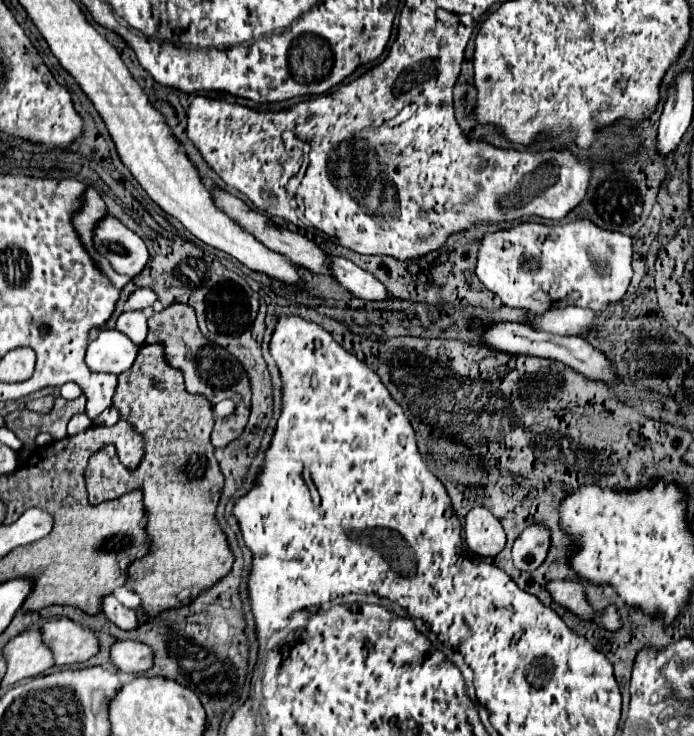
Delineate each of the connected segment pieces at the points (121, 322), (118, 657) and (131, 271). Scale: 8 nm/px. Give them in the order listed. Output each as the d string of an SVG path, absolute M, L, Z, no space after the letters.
M122 312L116 322L116 328L124 332L134 344L144 344L144 338L148 332L146 322L148 322L146 312Z
M124 640L124 642L116 642L110 650L112 662L124 670L124 672L132 672L132 674L140 674L146 672L148 668L152 668L152 648L148 648L142 642L132 642L132 640Z
M110 214L98 224L94 242L98 252L106 256L120 274L136 276L148 262L148 248L144 240Z

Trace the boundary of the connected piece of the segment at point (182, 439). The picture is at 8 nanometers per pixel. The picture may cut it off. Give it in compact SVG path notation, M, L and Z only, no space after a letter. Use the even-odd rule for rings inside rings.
M160 344L142 346L132 368L118 376L118 388L114 394L114 406L120 410L120 418L134 424L136 432L144 436L146 454L136 470L128 470L120 464L114 446L104 446L96 452L86 468L86 488L90 496L90 504L102 504L104 500L120 498L122 494L142 488L144 506L148 512L146 532L152 540L150 554L142 560L136 560L128 568L126 586L134 590L142 598L142 612L148 616L158 616L168 608L182 608L190 604L200 592L212 588L216 580L222 580L234 564L234 554L230 550L228 538L222 532L216 520L216 506L222 496L224 476L218 468L218 460L214 458L214 446L210 444L212 432L212 406L202 398L188 394L184 388L184 376L180 370L172 368L164 360L164 348ZM154 380L160 384L154 386Z

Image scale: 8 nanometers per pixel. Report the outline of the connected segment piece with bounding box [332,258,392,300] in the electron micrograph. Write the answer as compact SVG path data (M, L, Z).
M332 258L332 274L338 284L348 288L354 296L362 300L390 300L392 294L382 282L378 282L370 272L358 268L350 260Z

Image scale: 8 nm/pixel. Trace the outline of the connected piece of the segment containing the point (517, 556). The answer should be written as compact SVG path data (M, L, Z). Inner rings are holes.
M544 522L528 524L512 546L514 566L524 572L536 570L544 562L548 548L550 548L550 530L544 526Z

